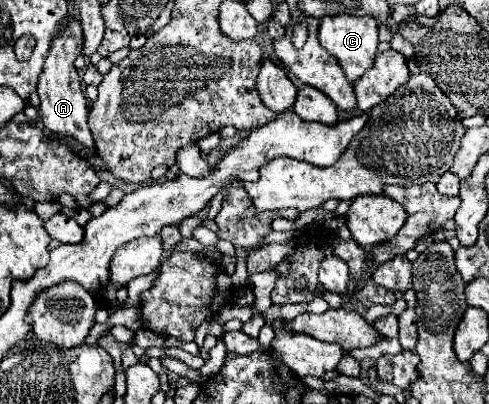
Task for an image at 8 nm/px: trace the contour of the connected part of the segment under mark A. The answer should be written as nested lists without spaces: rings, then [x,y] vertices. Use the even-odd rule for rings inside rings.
[[[69,17],[69,25],[67,29],[63,29],[51,43],[51,51],[43,63],[43,73],[39,77],[39,85],[37,85],[37,93],[41,97],[41,119],[45,129],[49,129],[55,135],[63,135],[63,137],[71,137],[77,143],[85,145],[87,149],[93,149],[93,135],[89,131],[87,125],[87,117],[89,117],[89,107],[87,107],[87,99],[81,91],[81,79],[79,73],[73,65],[73,61],[77,59],[77,55],[81,55],[83,49],[83,35],[81,35],[81,25],[77,19]]]

